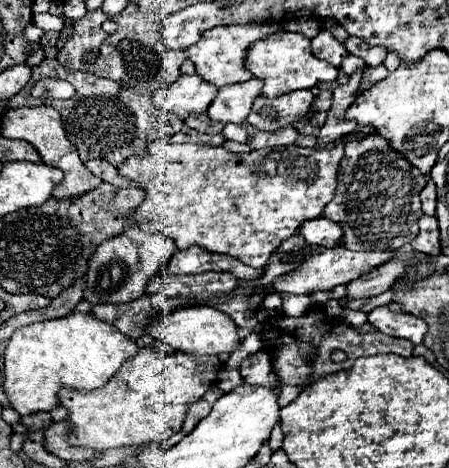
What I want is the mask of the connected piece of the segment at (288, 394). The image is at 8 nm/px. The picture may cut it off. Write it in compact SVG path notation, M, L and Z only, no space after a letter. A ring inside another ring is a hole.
M283 385L281 387L281 395L279 395L279 407L285 407L289 405L301 391L297 391L297 387L291 387L291 385Z

